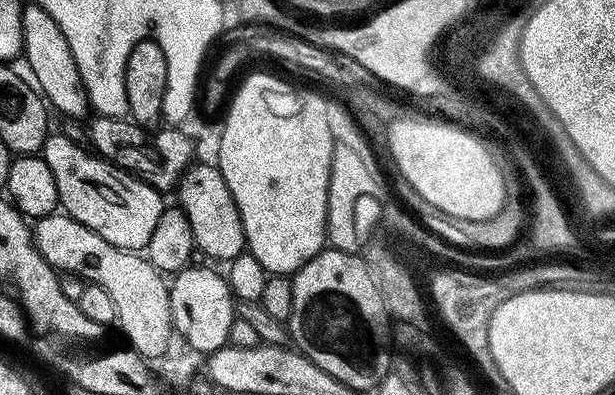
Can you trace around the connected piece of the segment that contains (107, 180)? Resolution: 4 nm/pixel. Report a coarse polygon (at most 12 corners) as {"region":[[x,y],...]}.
{"region":[[48,135],[62,212],[113,247],[146,250],[164,194]]}

